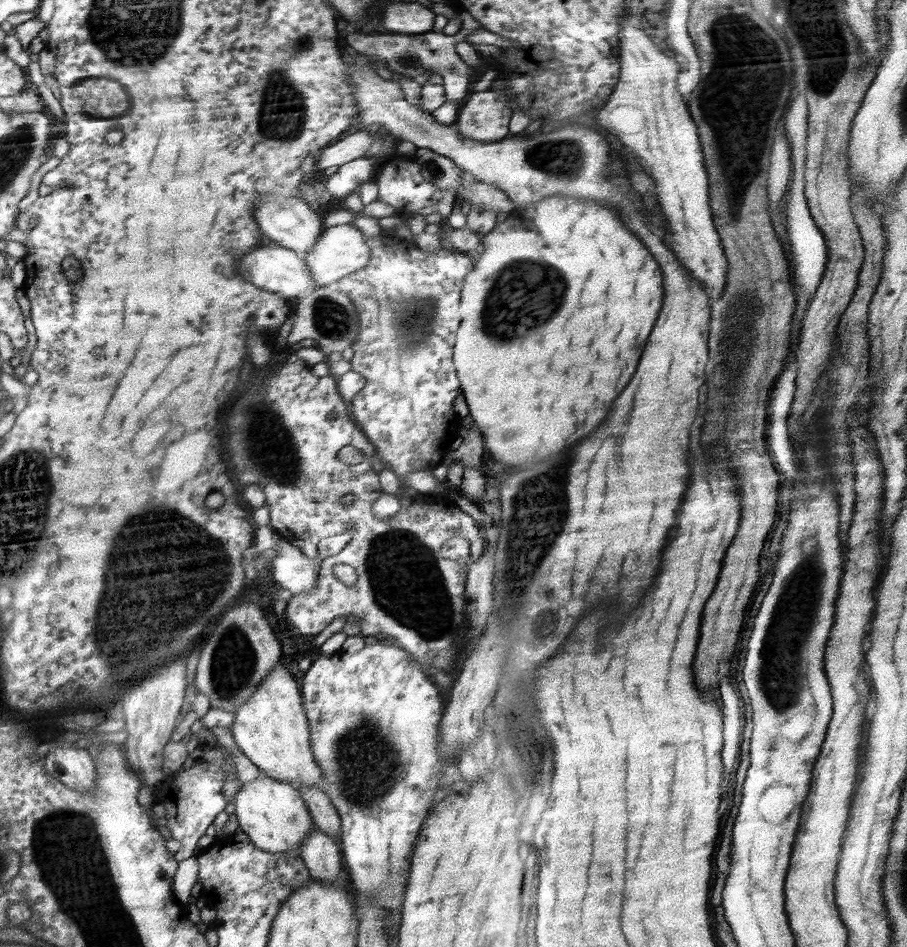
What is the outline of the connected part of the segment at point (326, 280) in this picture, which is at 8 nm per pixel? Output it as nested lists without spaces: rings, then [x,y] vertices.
[[[353,223],[324,227],[316,243],[306,255],[306,268],[316,287],[336,286],[337,280],[366,267],[370,262],[371,246],[364,242],[364,235]]]

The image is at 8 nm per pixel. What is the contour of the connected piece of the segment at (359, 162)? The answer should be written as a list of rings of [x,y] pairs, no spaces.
[[[366,155],[342,164],[332,176],[328,177],[325,184],[326,197],[336,198],[342,204],[344,197],[356,191],[357,187],[373,176],[374,166],[374,158],[366,157]]]

